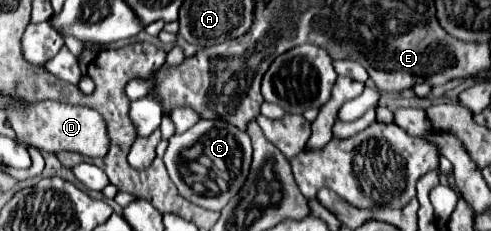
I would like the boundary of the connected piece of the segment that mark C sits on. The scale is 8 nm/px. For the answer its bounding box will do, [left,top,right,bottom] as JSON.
[163,119,251,211]

